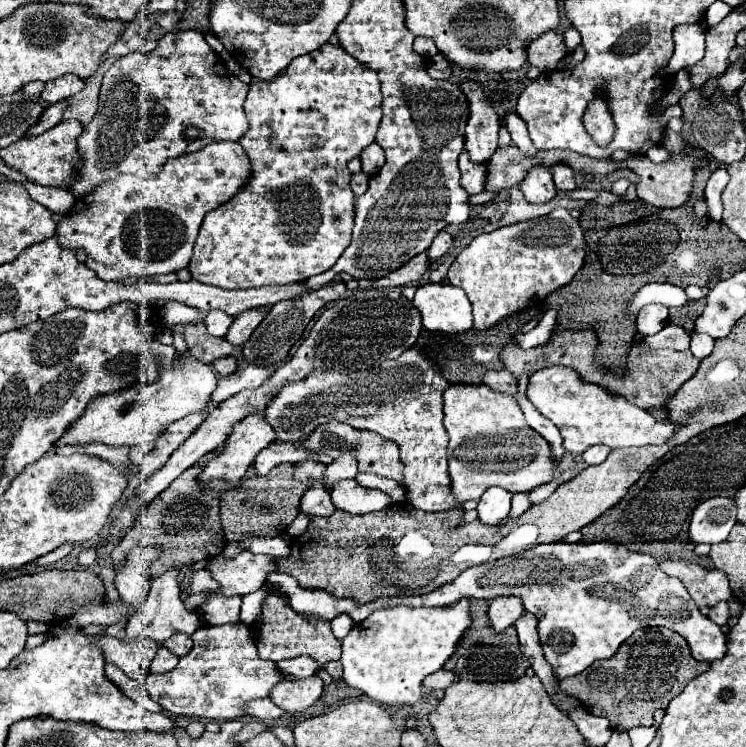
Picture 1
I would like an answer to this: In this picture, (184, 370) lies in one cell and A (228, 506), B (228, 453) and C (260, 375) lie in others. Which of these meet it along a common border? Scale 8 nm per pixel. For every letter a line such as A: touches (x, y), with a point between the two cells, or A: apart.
A: apart
B: apart
C: touches (214, 389)

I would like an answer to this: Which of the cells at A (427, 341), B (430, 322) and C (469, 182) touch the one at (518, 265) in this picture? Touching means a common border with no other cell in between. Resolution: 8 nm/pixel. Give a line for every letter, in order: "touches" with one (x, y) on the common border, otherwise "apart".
A: touches (492, 325)
B: touches (467, 297)
C: apart

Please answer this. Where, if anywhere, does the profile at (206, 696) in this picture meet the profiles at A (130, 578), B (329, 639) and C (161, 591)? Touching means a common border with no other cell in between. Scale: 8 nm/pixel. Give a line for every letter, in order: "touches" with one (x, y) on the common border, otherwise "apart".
A: apart
B: touches (258, 653)
C: touches (196, 629)

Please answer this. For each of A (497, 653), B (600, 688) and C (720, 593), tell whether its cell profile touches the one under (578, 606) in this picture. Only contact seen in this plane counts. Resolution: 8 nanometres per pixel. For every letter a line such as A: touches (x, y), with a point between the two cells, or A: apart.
A: touches (479, 599)
B: touches (630, 637)
C: touches (682, 584)

